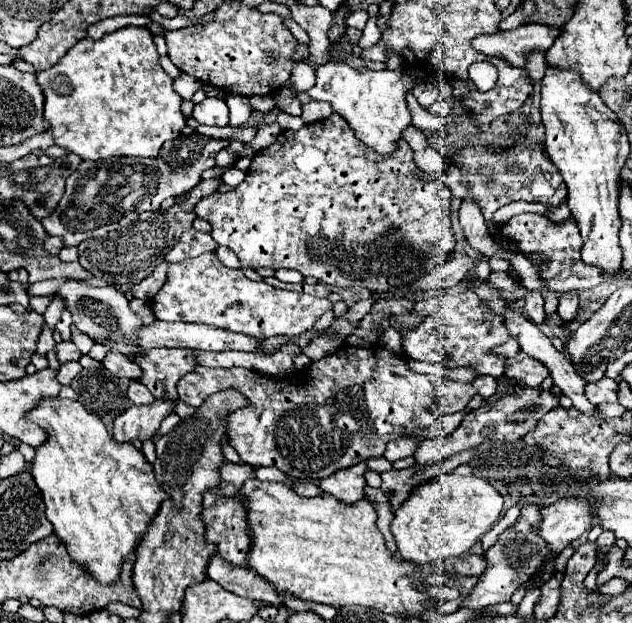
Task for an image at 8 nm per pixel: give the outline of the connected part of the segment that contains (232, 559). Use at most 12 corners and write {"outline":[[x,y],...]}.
{"outline":[[248,463],[220,465],[220,485],[204,491],[206,543],[236,567],[248,565],[252,529]]}

